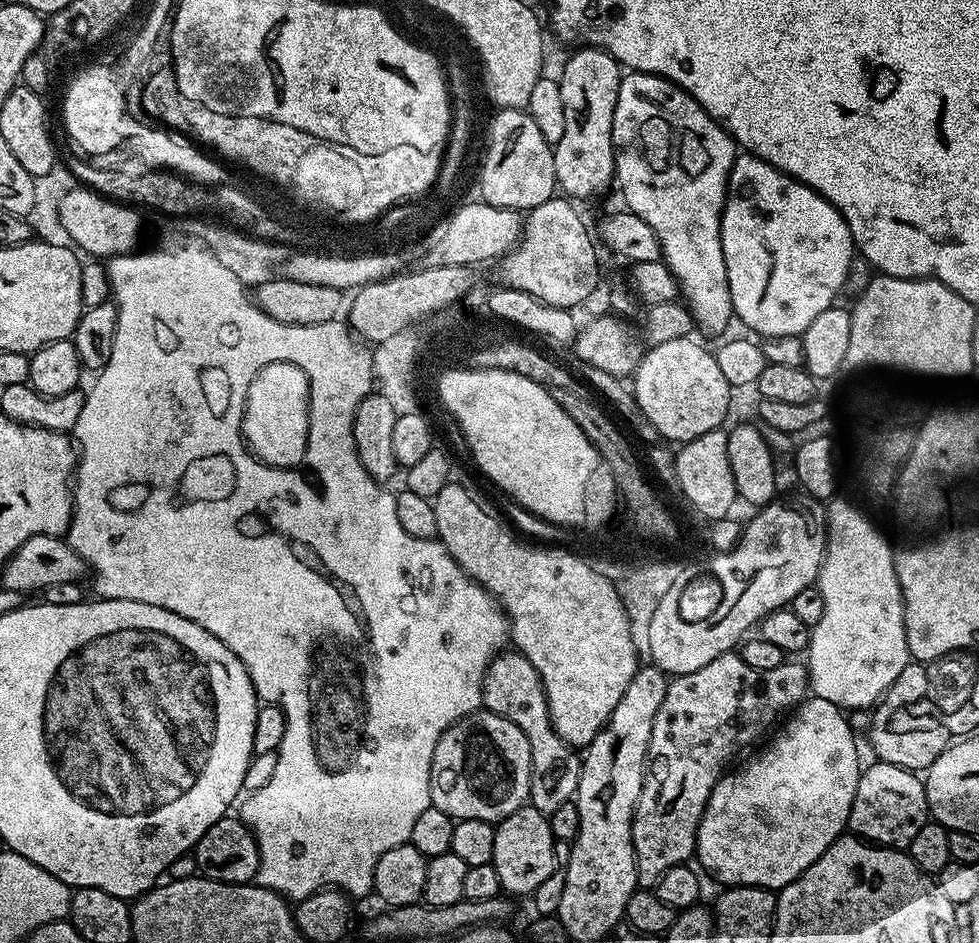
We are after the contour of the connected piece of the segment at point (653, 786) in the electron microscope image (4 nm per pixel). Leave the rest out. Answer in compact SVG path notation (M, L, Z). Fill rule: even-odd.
M735 651L714 658L714 662L702 666L702 670L694 670L694 674L669 679L666 698L662 698L662 706L658 706L658 714L654 718L642 790L632 815L636 883L641 889L655 889L666 870L688 864L693 859L700 819L711 792L728 768L727 764L747 744L754 743L775 722L779 712L788 714L803 704L809 692L808 669L803 663L785 662L774 666L774 670L754 670L746 666Z

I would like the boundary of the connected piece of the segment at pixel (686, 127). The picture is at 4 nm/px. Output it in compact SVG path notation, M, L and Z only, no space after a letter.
M625 71L620 78L618 86L618 102L614 106L614 126L612 127L612 145L616 155L616 179L615 183L620 184L620 192L624 195L623 207L627 211L638 214L650 230L654 230L654 238L658 238L660 254L664 265L672 272L672 277L676 279L676 286L682 303L692 315L695 327L701 332L709 332L716 336L719 332L724 332L728 328L728 323L733 323L734 313L732 311L732 299L730 298L730 282L726 278L726 258L722 254L722 242L720 241L720 219L724 213L724 195L728 189L728 175L732 169L733 162L738 155L738 145L731 136L728 135L717 120L710 118L706 110L695 100L686 90L682 90L674 82L670 82L664 76L655 76L649 72Z

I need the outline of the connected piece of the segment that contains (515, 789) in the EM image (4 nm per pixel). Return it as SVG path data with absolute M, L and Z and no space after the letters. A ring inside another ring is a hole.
M487 710L465 714L438 738L430 766L431 807L458 820L505 820L529 799L532 747L506 718Z

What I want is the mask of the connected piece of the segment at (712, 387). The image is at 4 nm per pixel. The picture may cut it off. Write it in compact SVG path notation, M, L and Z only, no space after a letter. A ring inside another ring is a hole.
M691 335L680 338L675 338L674 341L662 342L661 344L653 344L648 348L649 352L645 354L640 360L640 365L635 365L634 374L636 370L636 404L640 407L640 412L665 436L668 440L680 440L679 442L687 442L698 438L702 434L706 434L710 430L721 427L725 422L724 419L728 416L728 403L731 402L732 396L734 396L734 389L726 382L726 377L722 375L722 369L718 366L715 355L711 351L708 352L694 340Z

